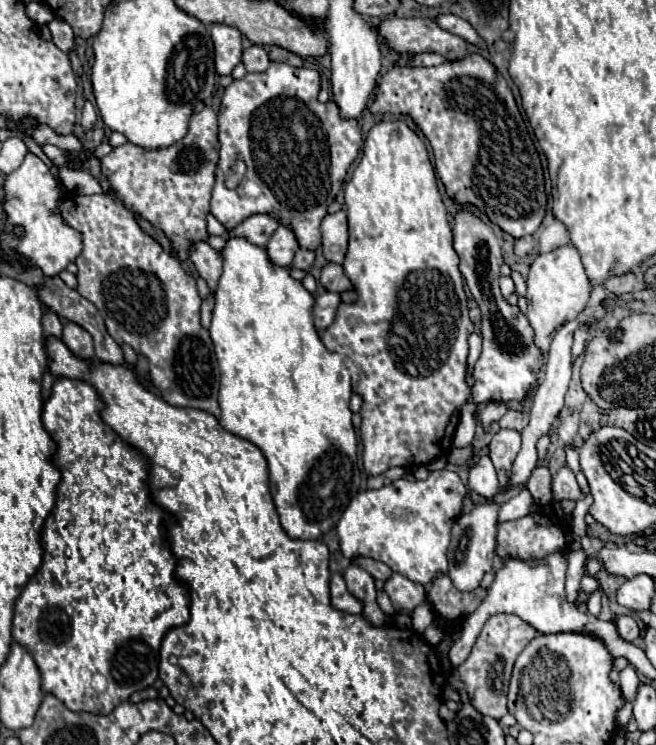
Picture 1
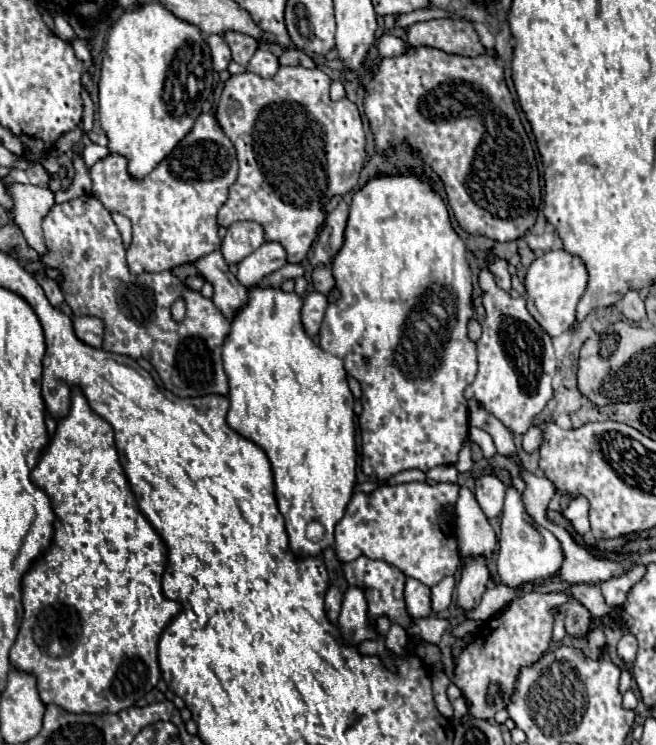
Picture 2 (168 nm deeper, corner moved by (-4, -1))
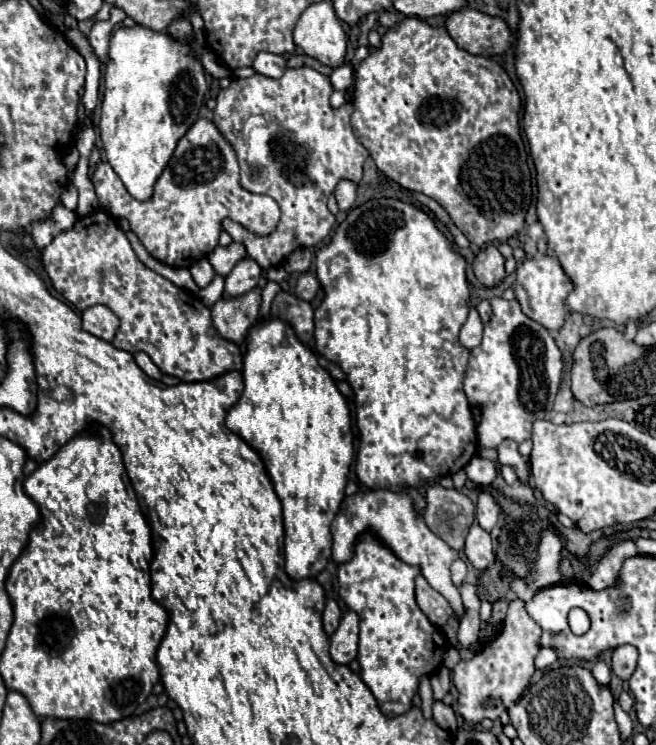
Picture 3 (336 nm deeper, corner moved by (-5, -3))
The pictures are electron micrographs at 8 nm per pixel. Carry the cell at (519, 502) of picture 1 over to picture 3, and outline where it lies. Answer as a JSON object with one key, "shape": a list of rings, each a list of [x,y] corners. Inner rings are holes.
{"shape":[[[473,524],[469,530],[467,542],[465,542],[465,556],[477,570],[485,570],[489,564],[495,561],[493,540],[479,524]]]}

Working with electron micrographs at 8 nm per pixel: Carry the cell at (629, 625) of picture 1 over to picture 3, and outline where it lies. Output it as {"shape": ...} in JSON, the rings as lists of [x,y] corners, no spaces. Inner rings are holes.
{"shape":[[[631,644],[619,646],[613,650],[613,660],[611,660],[611,670],[615,676],[621,680],[629,680],[631,674],[637,668],[637,650]]]}

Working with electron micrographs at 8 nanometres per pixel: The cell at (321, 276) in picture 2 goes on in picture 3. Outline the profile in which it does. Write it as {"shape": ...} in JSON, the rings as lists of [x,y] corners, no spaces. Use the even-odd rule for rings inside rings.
{"shape":[[[301,274],[297,278],[297,284],[295,284],[295,296],[297,298],[311,300],[317,290],[319,290],[319,280],[315,278],[315,274]]]}

